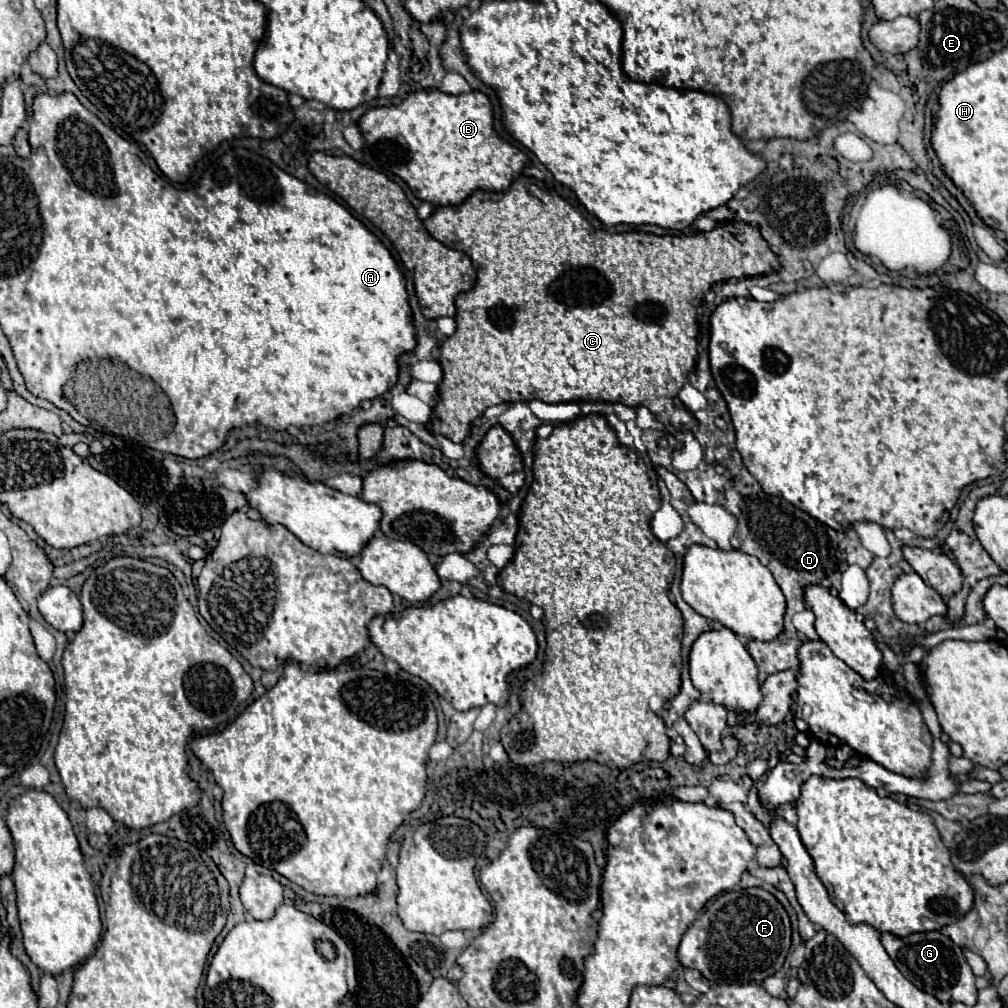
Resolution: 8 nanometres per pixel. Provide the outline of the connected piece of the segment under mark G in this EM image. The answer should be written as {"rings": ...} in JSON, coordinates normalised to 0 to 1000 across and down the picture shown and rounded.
{"rings":[[[933,923],[909,925],[899,931],[877,925],[875,937],[881,948],[887,952],[889,960],[915,984],[929,988],[933,994],[954,994],[958,998],[966,998],[968,986],[970,986],[966,976],[968,968],[964,966],[954,940],[948,938],[942,931],[938,931]]]}

